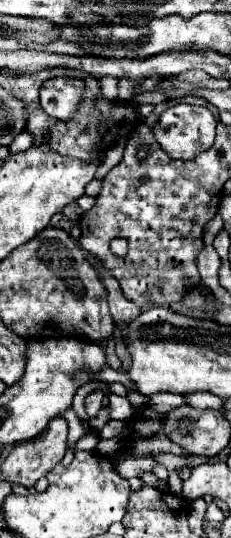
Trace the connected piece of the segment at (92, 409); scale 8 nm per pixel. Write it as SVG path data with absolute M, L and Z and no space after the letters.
M94 390L86 396L86 414L92 418L98 414L98 410L102 408L102 400L104 400L104 392L102 390Z

